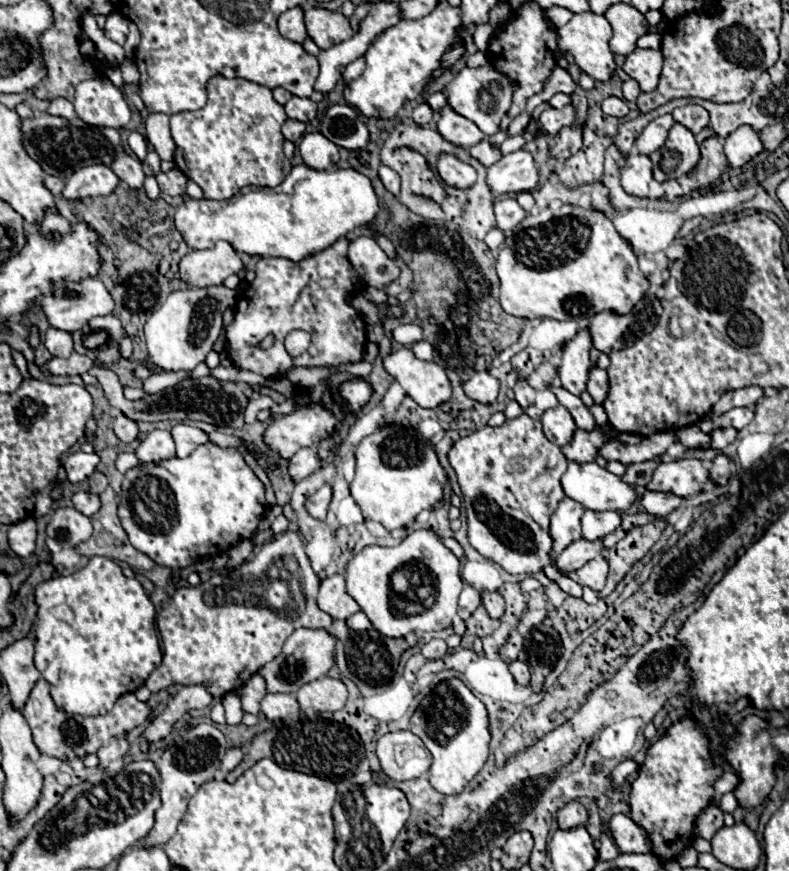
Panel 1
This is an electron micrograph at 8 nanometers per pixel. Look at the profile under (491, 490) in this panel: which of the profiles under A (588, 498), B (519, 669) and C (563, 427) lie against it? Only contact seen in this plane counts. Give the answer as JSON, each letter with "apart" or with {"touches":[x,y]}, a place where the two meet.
{"A":{"touches":[561,478]},"B":"apart","C":{"touches":[547,437]}}

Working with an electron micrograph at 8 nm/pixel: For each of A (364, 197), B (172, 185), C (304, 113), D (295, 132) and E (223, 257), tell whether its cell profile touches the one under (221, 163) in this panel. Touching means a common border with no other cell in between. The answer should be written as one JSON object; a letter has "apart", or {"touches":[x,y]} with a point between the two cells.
{"A":{"touches":[250,187]},"B":{"touches":[182,172]},"C":{"touches":[285,111]},"D":{"touches":[281,130]},"E":"apart"}

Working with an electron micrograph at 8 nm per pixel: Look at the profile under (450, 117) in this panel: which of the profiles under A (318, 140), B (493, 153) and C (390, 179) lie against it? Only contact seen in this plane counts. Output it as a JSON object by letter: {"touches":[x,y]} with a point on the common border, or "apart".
{"A":"apart","B":{"touches":[477,142]},"C":"apart"}

